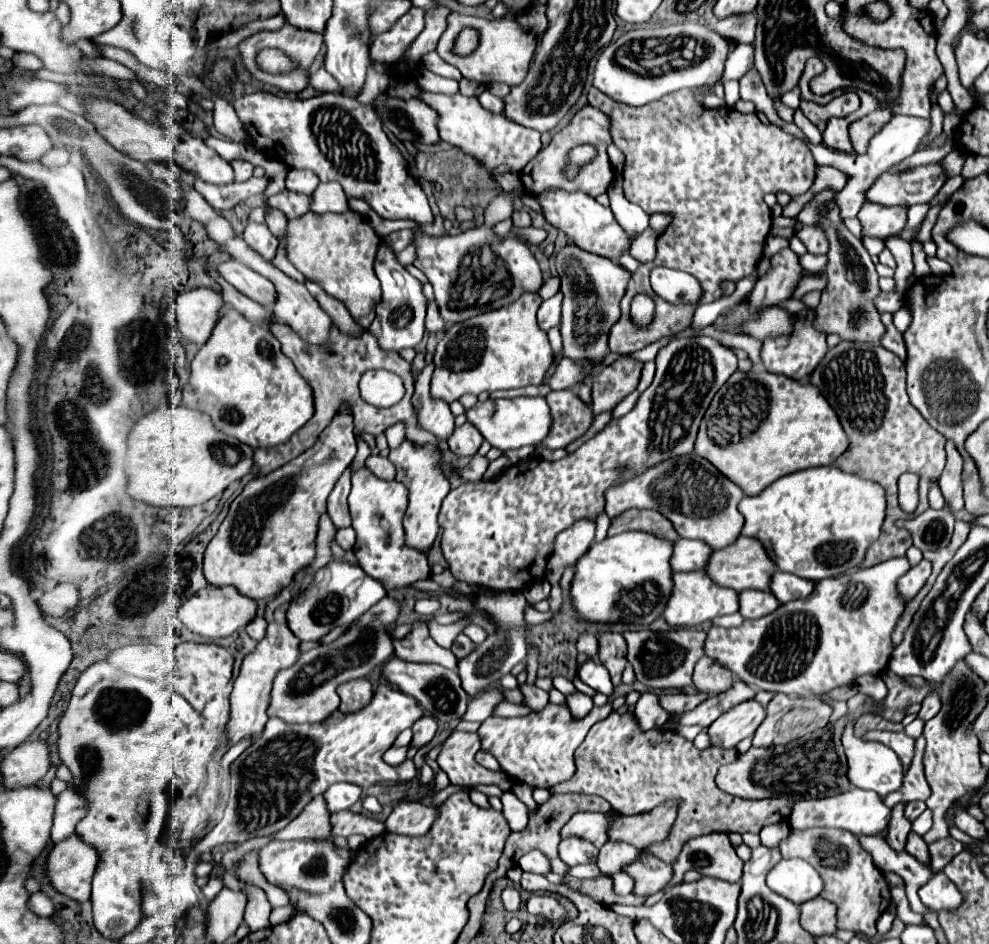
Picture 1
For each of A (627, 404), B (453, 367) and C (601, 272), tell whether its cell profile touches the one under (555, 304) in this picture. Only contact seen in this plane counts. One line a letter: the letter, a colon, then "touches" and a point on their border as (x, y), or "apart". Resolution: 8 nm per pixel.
A: apart
B: touches (536, 318)
C: touches (561, 306)

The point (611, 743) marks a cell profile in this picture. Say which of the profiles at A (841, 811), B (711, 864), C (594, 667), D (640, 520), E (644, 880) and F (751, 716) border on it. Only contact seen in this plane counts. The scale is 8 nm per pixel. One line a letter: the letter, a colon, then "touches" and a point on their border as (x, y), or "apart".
A: touches (791, 809)
B: touches (694, 837)
C: apart
D: apart
E: touches (657, 857)
F: touches (722, 747)

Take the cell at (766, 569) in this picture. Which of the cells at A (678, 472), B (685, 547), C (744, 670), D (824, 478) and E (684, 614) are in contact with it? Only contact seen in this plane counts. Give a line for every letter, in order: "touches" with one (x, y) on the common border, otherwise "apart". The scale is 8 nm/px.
A: touches (728, 545)
B: touches (709, 558)
C: apart
D: touches (763, 546)
E: touches (718, 583)

